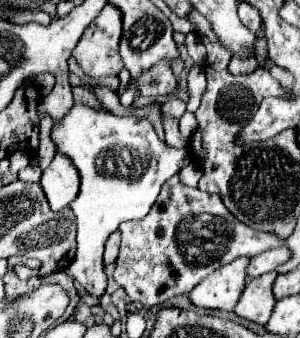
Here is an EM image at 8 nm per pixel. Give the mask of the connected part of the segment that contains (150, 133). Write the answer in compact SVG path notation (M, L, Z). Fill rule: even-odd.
M74 104L62 122L52 128L52 140L68 154L80 172L80 192L70 204L78 224L78 250L74 262L66 268L66 274L80 282L90 296L100 298L106 290L102 262L104 242L124 220L138 220L148 214L158 198L160 186L190 162L190 154L162 144L152 122L146 118L120 118L106 110L92 110L84 104Z

